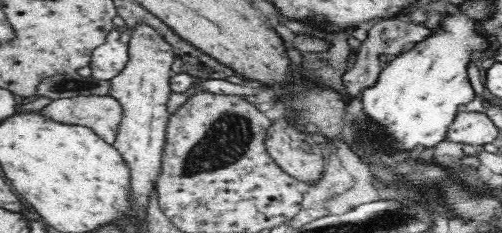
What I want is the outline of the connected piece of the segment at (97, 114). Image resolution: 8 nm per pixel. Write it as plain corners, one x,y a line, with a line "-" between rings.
110,94
76,96
50,102
42,108
40,116
64,126
90,128
90,132
114,146
122,124
122,106

